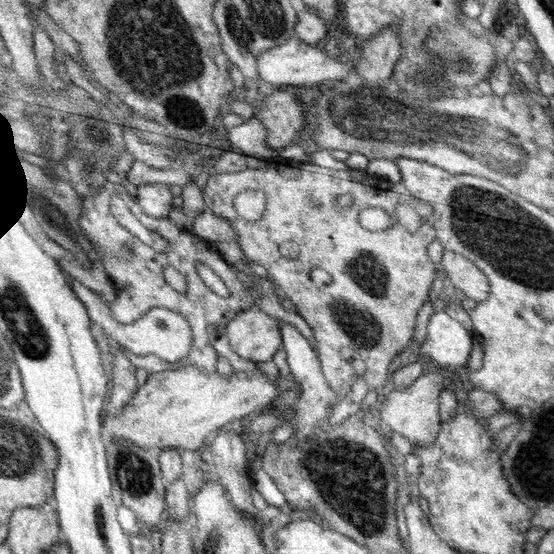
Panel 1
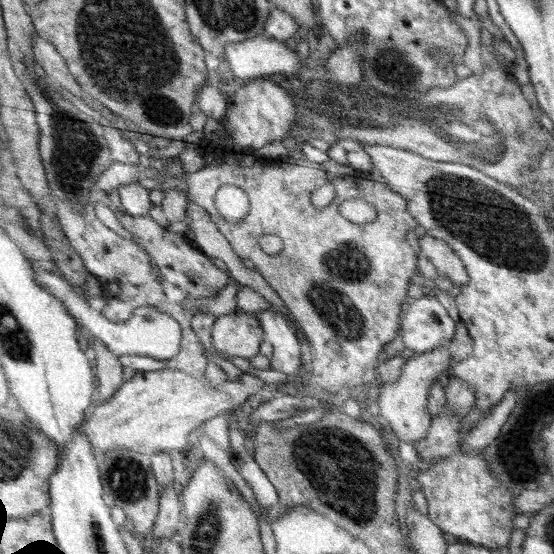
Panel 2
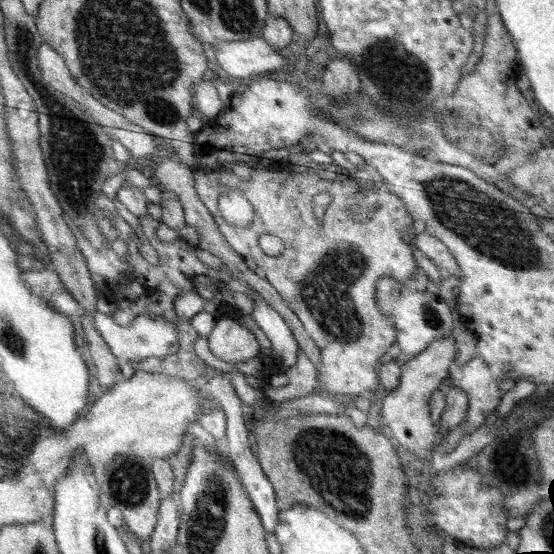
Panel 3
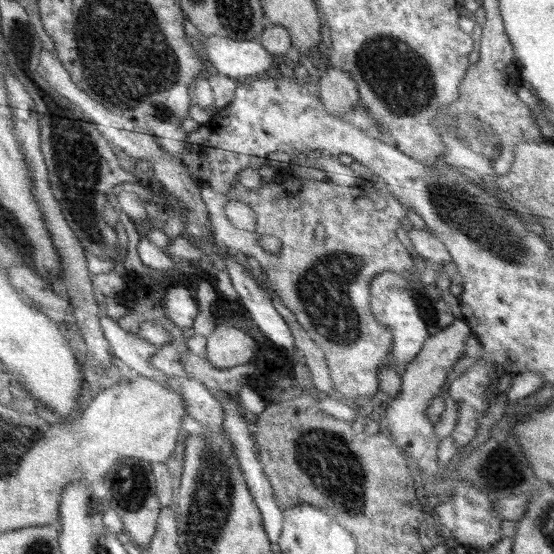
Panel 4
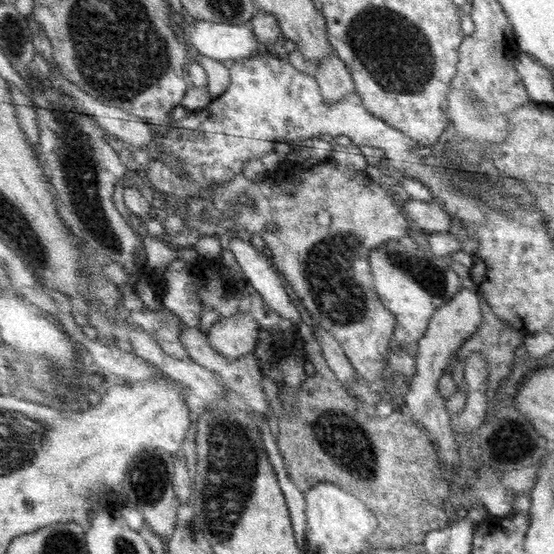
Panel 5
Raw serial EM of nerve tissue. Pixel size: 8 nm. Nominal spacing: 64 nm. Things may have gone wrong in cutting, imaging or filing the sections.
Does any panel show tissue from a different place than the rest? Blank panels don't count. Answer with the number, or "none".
none

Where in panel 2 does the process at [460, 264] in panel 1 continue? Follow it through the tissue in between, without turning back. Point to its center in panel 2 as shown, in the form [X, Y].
[439, 253]

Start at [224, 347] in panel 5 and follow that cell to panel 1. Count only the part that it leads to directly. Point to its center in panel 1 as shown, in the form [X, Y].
[254, 337]

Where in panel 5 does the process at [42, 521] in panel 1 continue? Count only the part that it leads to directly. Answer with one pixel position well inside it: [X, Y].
[58, 553]

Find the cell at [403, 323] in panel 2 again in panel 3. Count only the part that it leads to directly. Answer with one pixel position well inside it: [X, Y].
[421, 317]

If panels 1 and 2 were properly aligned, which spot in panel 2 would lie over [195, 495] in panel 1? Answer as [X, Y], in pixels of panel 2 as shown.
[187, 491]

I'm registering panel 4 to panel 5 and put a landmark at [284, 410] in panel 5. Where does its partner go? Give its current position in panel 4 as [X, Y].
[269, 429]

